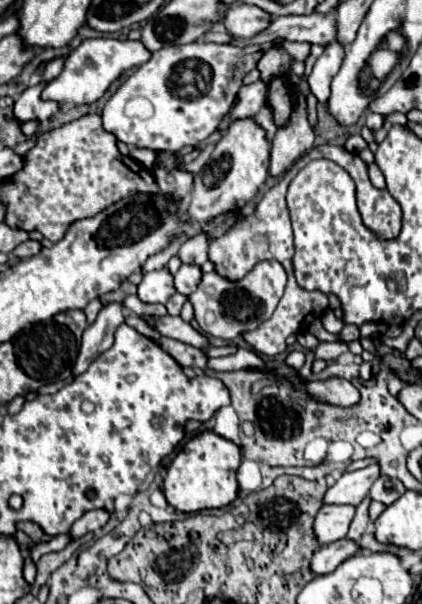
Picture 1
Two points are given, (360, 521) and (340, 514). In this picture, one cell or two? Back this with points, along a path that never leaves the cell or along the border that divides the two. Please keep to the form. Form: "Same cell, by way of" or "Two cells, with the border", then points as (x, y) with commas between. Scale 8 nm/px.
Two cells, with the border (346, 538), (347, 532), (350, 528), (351, 520), (354, 518), (355, 515), (355, 508)

